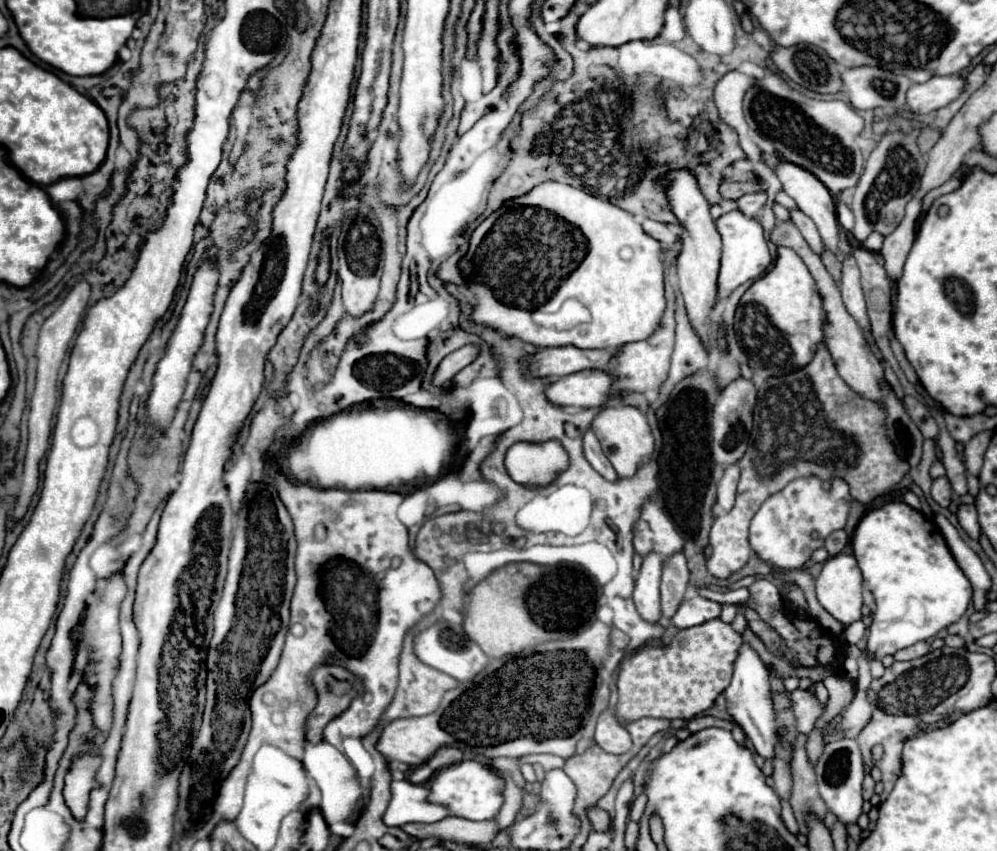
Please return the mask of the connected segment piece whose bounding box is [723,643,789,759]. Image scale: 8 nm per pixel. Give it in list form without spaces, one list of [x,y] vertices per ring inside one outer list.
[[[743,643],[741,651],[739,651],[731,685],[723,691],[723,695],[725,695],[725,703],[727,703],[727,713],[731,715],[731,719],[737,725],[741,725],[741,729],[745,731],[745,735],[749,737],[749,741],[753,743],[755,751],[761,757],[773,759],[775,757],[775,747],[779,743],[785,743],[785,747],[789,747],[789,743],[785,741],[785,729],[779,727],[777,721],[775,721],[777,711],[773,709],[773,701],[771,701],[769,671],[763,665],[763,661],[759,659],[759,655],[747,643]]]

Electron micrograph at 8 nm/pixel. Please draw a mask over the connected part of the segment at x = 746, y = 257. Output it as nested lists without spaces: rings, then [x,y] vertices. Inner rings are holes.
[[[735,209],[717,219],[717,229],[723,237],[723,257],[719,271],[719,299],[723,299],[741,283],[761,277],[773,259],[763,235],[763,227],[755,217],[747,217],[739,209]]]

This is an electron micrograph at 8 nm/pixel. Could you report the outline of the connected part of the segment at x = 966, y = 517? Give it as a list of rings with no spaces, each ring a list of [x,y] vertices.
[[[963,505],[957,513],[959,517],[959,523],[961,527],[965,529],[965,533],[969,537],[973,537],[975,541],[979,541],[979,535],[981,535],[981,529],[979,529],[979,521],[977,521],[977,509],[975,505]]]

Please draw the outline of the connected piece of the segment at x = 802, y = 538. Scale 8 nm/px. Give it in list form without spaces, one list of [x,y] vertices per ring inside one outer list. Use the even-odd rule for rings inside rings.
[[[809,475],[793,479],[781,491],[773,493],[751,519],[749,527],[751,549],[773,567],[779,567],[783,571],[801,569],[809,561],[811,553],[823,547],[825,537],[845,527],[849,509],[851,509],[849,485],[841,481],[841,477],[833,477],[829,491],[823,489],[823,481],[819,477]],[[811,531],[817,531],[819,539],[811,539]]]

